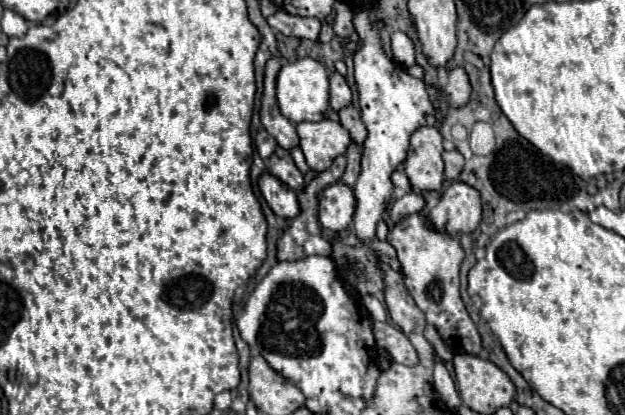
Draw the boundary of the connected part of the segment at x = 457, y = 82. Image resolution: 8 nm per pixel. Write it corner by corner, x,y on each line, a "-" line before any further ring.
456,66
448,72
448,82
444,92
448,94
448,100
452,106
464,106
470,98
470,80
462,66

